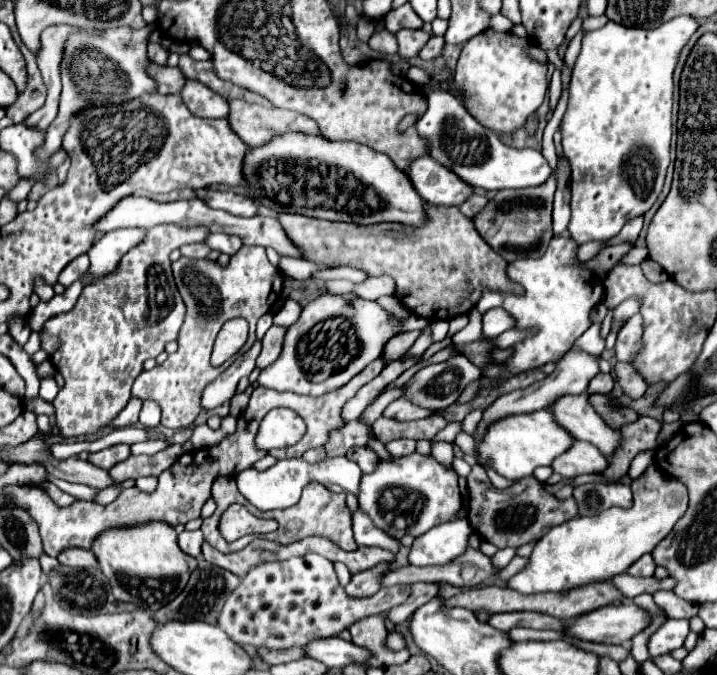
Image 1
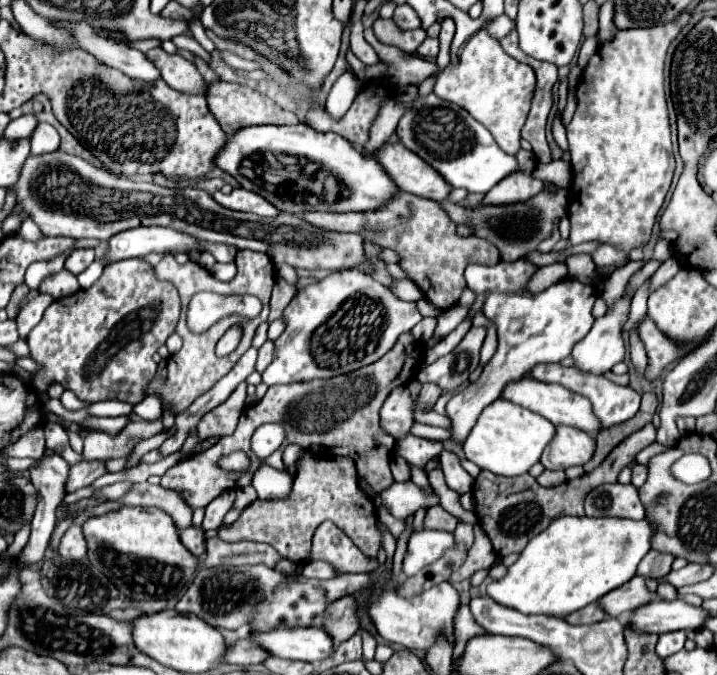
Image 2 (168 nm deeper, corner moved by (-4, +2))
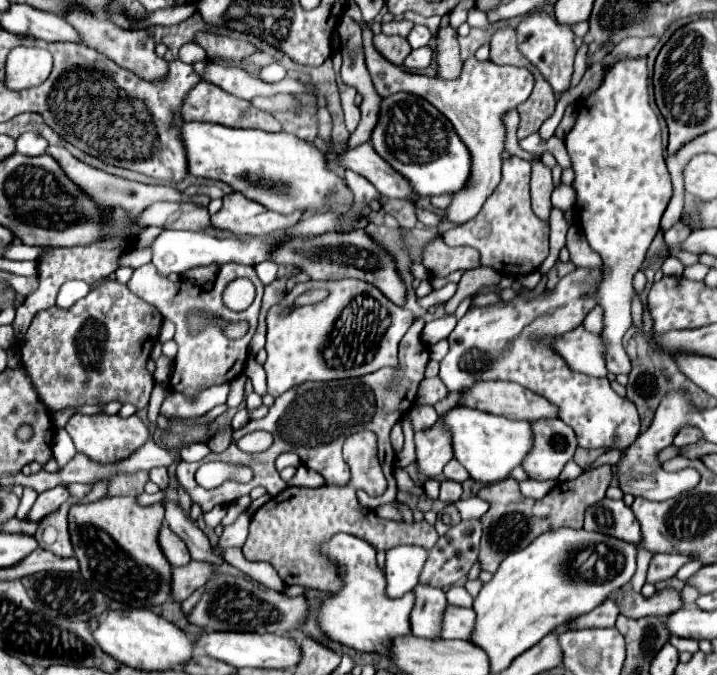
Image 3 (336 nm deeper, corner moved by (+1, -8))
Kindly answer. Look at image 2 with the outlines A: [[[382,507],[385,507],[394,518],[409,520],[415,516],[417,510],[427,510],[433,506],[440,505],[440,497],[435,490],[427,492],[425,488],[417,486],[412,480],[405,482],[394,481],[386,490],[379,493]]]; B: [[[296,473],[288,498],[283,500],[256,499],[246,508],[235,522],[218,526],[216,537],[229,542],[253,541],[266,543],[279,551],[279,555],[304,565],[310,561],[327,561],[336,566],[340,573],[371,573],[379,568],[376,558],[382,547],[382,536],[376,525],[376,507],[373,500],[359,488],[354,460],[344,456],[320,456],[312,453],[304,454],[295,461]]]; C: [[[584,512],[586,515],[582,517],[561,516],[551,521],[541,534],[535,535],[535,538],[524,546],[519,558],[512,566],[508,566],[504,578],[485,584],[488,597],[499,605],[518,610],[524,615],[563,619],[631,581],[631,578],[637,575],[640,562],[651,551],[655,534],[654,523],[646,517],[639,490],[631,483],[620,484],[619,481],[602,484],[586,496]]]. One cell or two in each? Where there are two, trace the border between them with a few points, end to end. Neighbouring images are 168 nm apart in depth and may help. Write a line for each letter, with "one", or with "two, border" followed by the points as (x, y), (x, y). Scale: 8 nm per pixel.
A: one
B: two, border (375, 557), (362, 553), (338, 527), (326, 520), (311, 536), (310, 560)
C: two, border (585, 515), (620, 516), (635, 520), (645, 517)

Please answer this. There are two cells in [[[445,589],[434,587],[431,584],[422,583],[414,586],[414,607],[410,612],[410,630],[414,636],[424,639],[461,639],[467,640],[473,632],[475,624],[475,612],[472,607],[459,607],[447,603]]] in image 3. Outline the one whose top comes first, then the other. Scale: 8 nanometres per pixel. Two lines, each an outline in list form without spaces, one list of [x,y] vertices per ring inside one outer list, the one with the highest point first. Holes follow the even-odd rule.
[[[422,581],[414,586],[415,603],[410,612],[411,634],[424,639],[441,637],[442,615],[445,615],[447,605],[445,591]]]
[[[447,603],[442,615],[441,637],[444,639],[467,640],[473,632],[475,612],[472,607],[459,607]]]

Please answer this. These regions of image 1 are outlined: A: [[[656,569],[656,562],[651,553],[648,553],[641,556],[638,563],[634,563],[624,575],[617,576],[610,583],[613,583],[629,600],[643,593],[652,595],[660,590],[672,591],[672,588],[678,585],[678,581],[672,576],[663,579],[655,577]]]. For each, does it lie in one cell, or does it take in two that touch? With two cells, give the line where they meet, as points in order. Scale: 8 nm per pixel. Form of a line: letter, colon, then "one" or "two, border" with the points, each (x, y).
A: two, border (625, 574), (629, 573), (635, 576), (653, 575)

